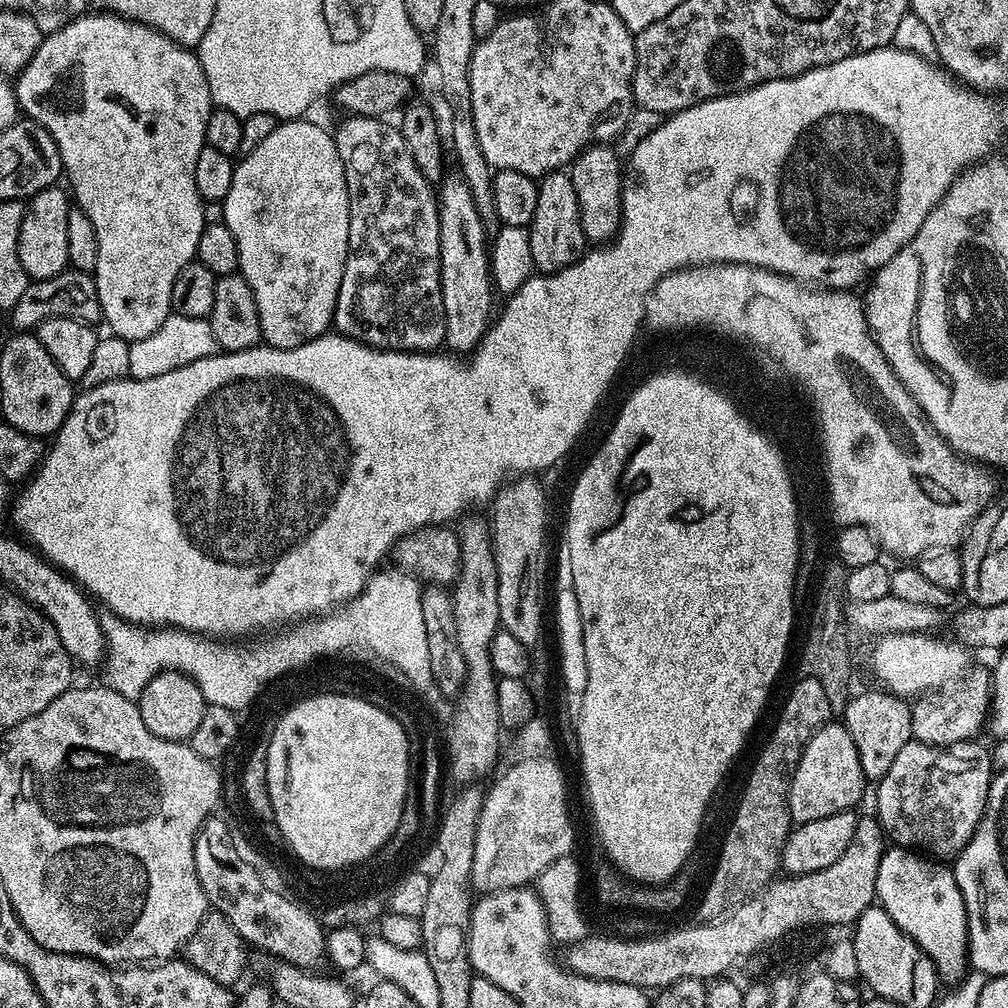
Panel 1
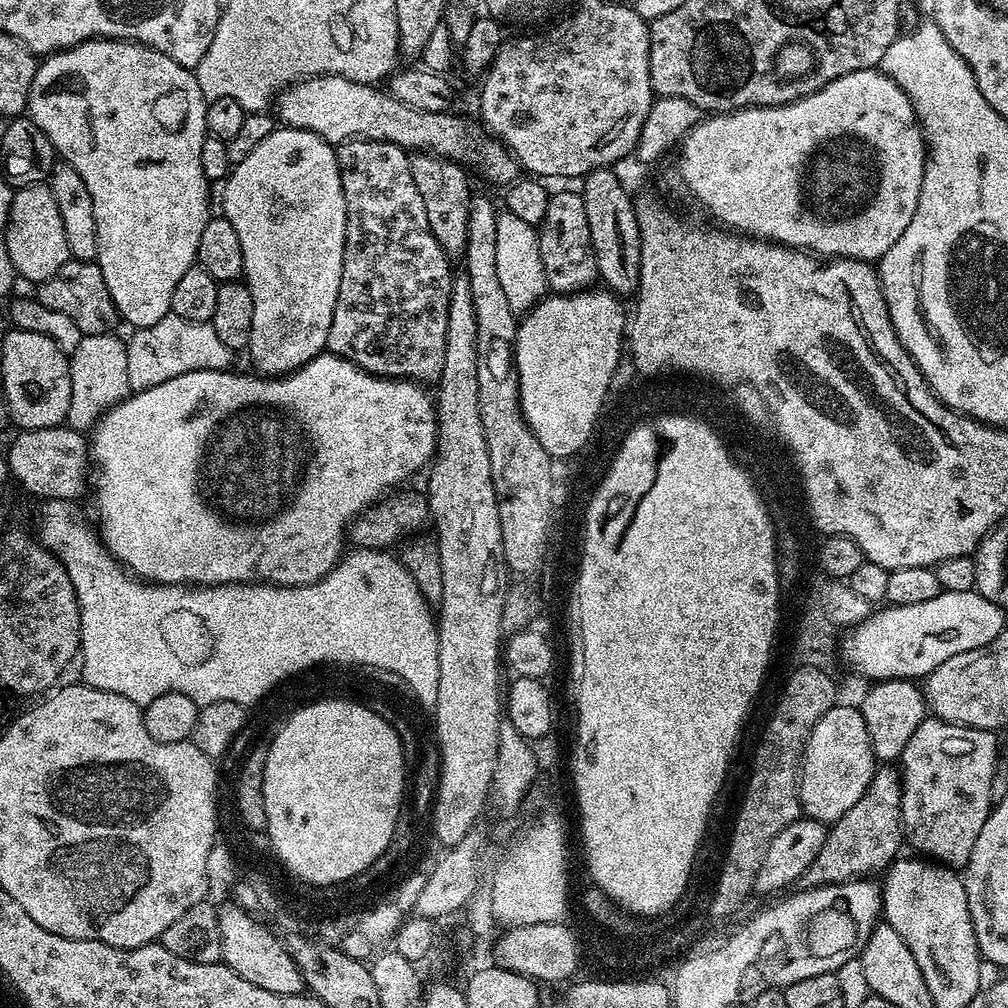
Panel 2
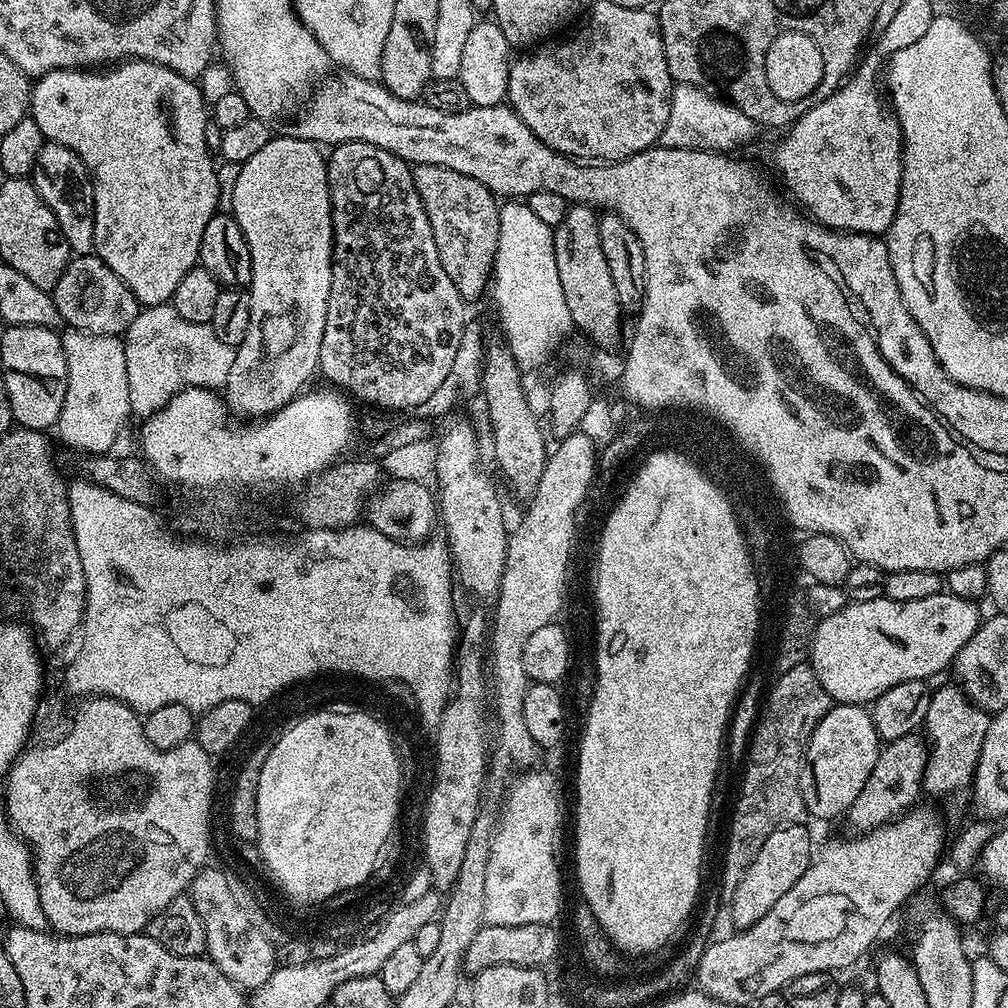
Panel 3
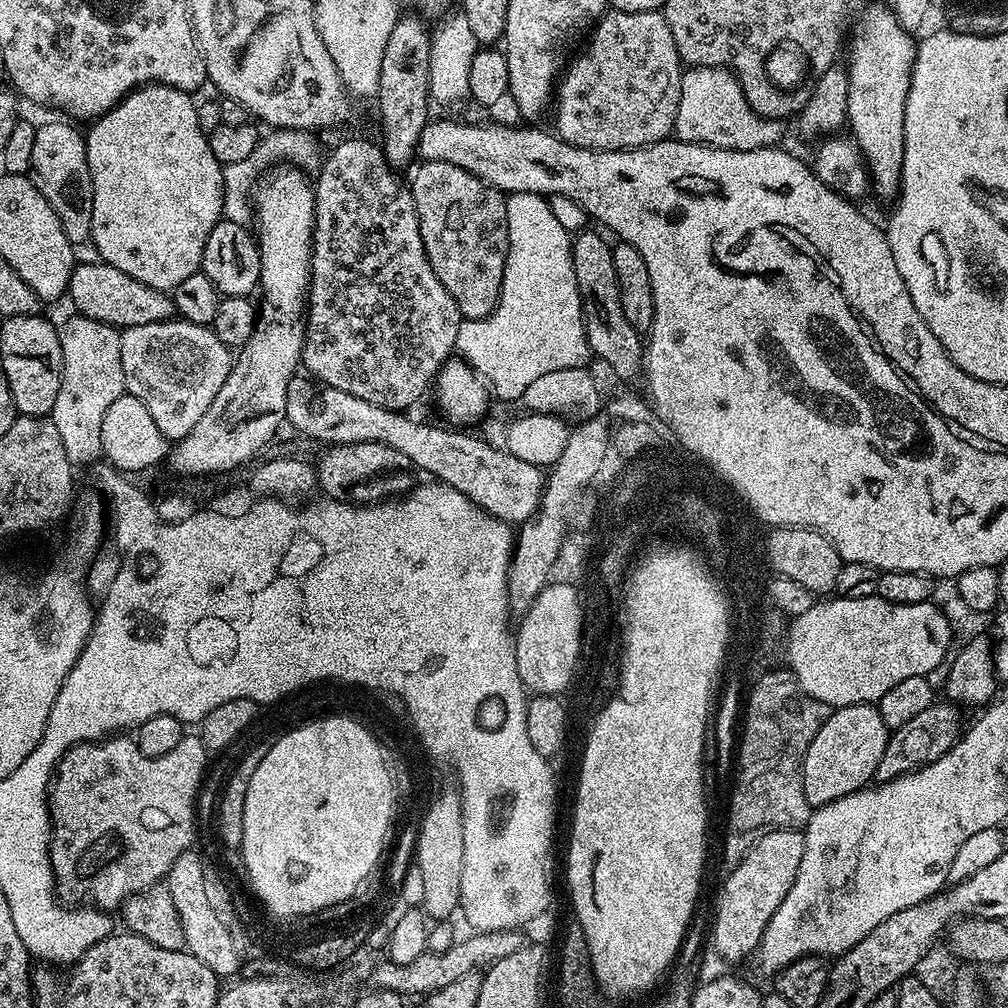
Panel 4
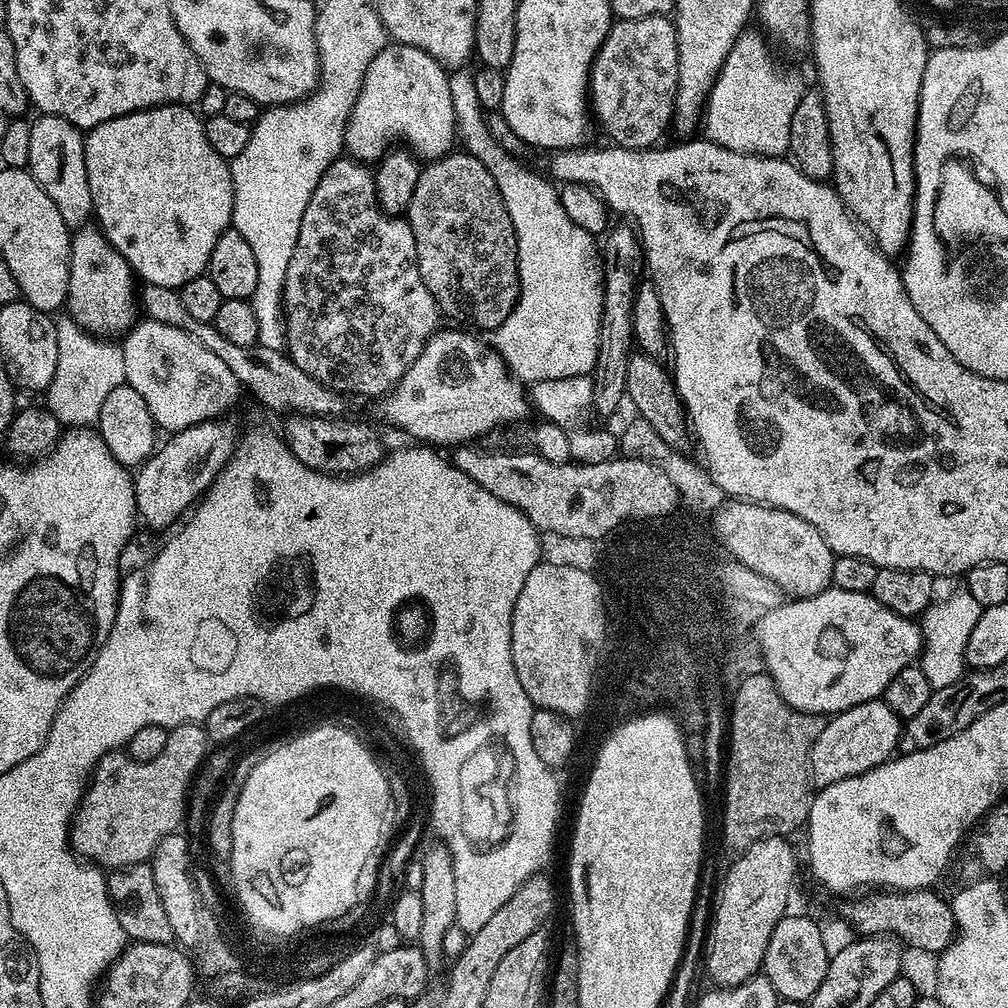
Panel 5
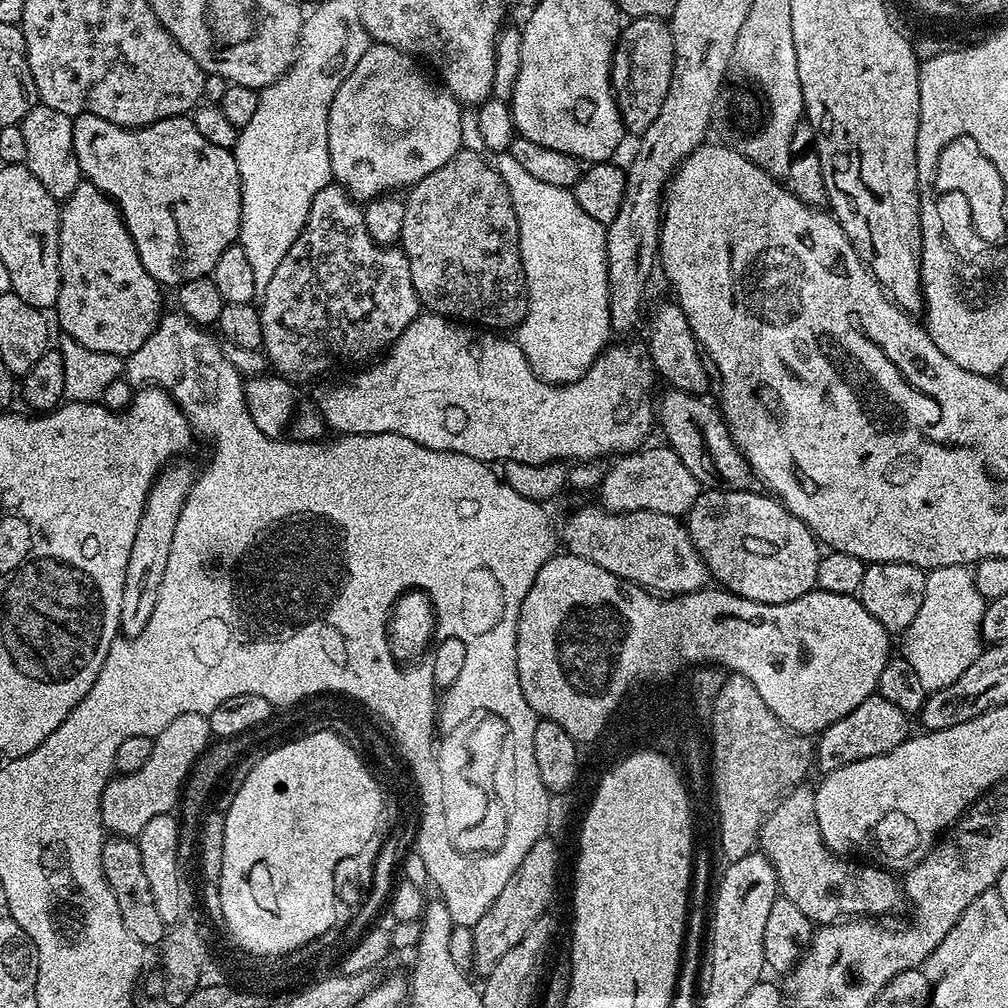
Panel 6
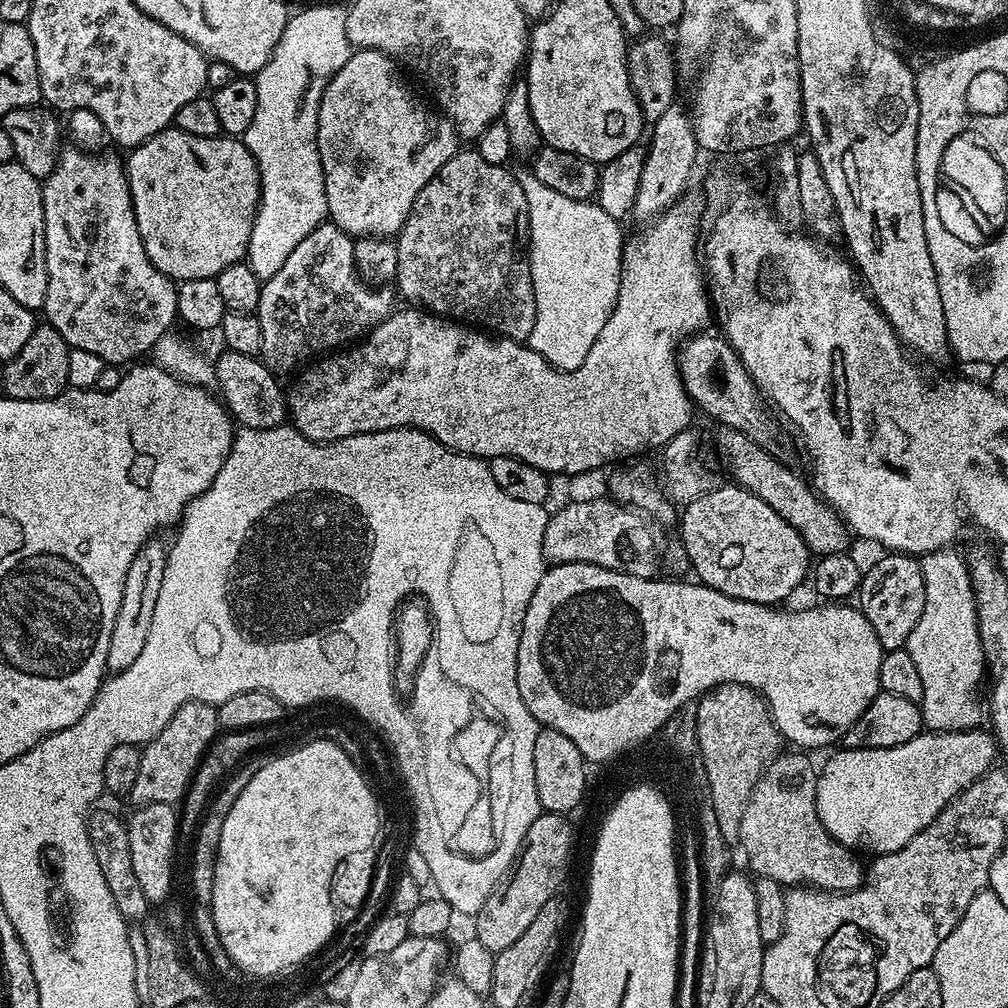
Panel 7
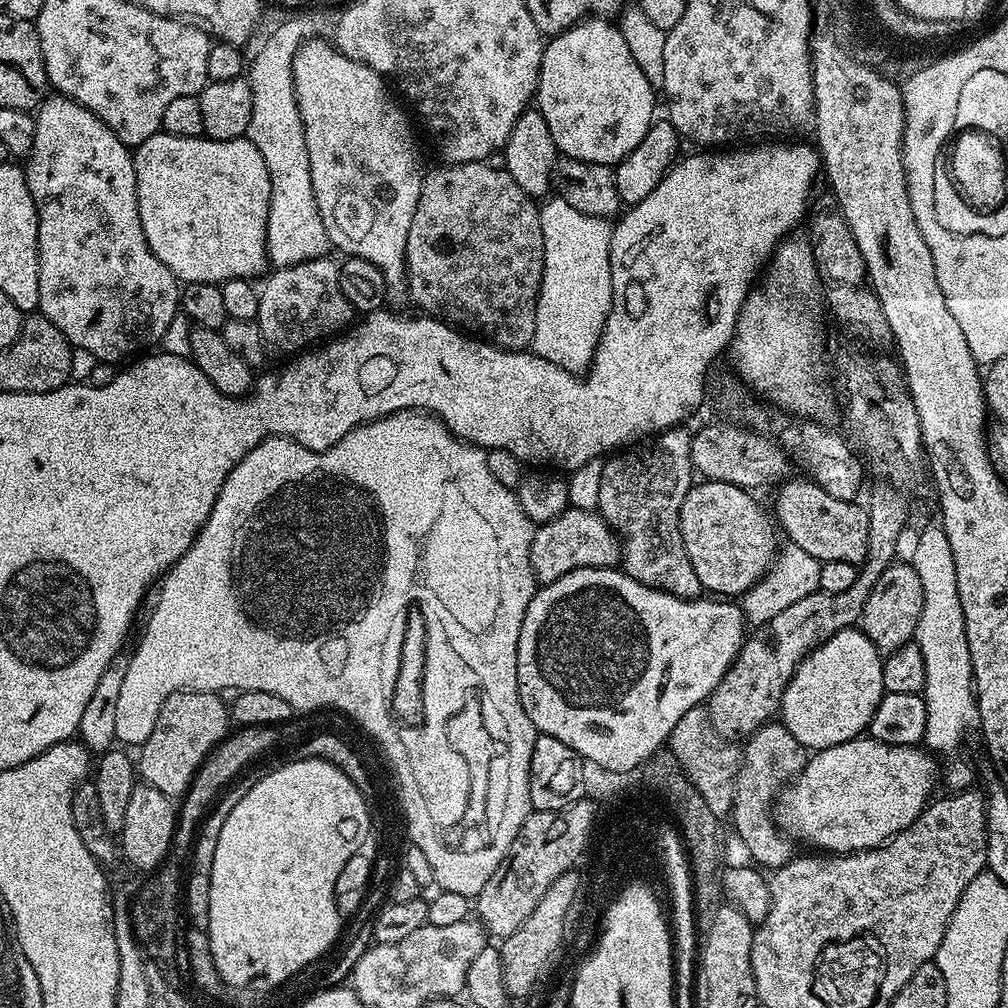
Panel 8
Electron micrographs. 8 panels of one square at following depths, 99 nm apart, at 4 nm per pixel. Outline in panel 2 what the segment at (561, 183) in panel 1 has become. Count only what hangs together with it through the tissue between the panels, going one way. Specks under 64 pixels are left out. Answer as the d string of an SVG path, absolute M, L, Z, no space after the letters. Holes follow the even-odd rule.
M555 192L548 198L546 218L538 225L542 266L548 288L556 294L582 292L597 283L600 271L590 242L590 222L586 222L583 195L576 192Z

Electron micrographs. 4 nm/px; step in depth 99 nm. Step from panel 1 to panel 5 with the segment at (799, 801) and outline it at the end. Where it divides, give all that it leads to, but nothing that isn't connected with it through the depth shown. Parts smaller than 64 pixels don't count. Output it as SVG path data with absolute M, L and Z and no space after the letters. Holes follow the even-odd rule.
M883 699L862 702L845 712L835 713L828 720L826 730L818 734L818 742L814 742L814 750L810 750L810 766L812 782L817 789L830 786L834 782L842 782L842 778L854 778L858 774L866 774L866 770L874 770L879 764L891 760L900 747L900 729L902 721L890 706L884 704Z

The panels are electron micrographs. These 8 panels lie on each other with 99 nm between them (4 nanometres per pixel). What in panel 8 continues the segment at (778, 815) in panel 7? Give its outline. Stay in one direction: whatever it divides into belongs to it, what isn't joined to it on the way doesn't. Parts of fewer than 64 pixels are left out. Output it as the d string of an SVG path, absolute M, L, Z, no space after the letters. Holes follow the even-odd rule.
M769 722L757 728L743 745L730 821L736 827L745 850L757 860L753 861L761 869L775 870L794 859L793 841L776 827L774 801L781 788L795 781L796 775L808 765L809 755L809 749L804 748L782 722Z

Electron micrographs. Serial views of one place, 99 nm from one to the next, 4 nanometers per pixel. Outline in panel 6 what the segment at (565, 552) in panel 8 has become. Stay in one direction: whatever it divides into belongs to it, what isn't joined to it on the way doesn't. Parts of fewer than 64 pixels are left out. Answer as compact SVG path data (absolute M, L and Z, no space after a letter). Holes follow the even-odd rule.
M603 507L580 508L564 524L564 544L571 555L586 558L618 578L648 589L653 594L698 592L709 583L710 573L698 554L687 527L677 517L661 512L610 512Z

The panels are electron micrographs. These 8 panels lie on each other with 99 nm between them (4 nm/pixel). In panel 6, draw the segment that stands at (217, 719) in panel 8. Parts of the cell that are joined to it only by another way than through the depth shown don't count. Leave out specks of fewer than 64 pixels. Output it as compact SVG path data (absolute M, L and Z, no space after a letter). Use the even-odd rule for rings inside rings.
M197 712L178 714L178 718L174 718L166 730L154 737L150 758L142 770L134 770L134 774L125 776L117 775L108 781L108 789L102 794L100 803L100 823L109 833L129 838L139 837L146 822L158 818L158 814L172 812L179 805L184 781L212 739L207 716Z

